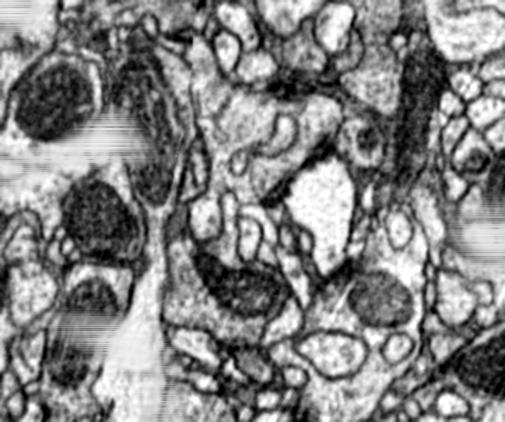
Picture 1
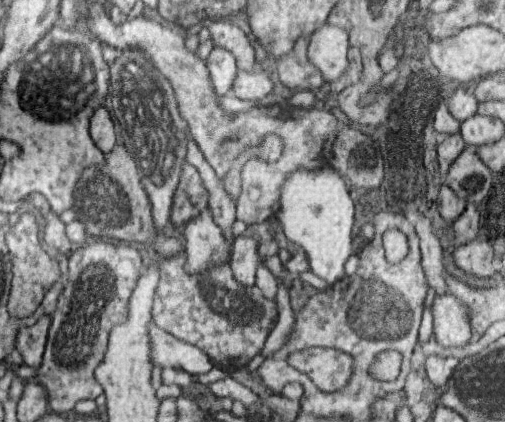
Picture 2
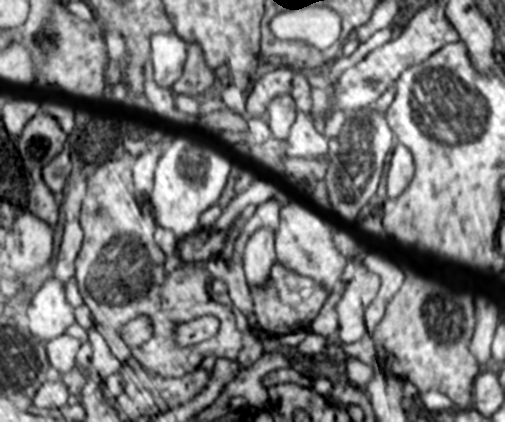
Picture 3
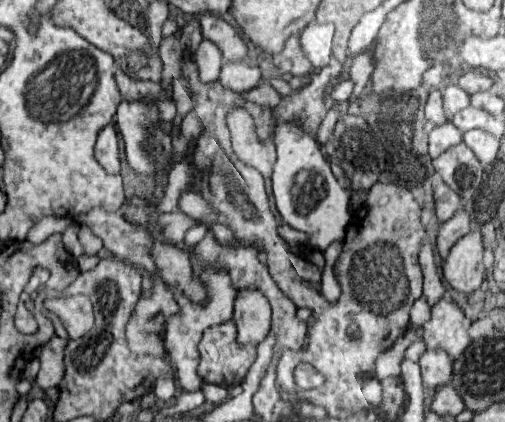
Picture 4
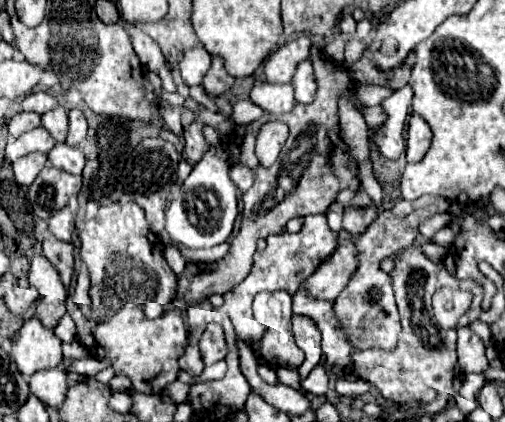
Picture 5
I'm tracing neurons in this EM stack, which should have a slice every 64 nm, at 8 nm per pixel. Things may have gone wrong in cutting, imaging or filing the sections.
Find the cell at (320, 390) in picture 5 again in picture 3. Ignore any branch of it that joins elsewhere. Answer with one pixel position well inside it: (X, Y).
(313, 344)

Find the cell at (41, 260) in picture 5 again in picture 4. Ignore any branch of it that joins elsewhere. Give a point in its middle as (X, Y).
(464, 271)

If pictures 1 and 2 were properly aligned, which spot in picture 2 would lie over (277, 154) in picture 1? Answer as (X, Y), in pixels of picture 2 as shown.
(274, 171)

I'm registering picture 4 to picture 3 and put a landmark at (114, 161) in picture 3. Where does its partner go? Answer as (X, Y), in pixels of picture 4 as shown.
(387, 187)

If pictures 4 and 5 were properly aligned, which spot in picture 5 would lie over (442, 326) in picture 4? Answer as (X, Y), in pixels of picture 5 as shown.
(42, 337)

